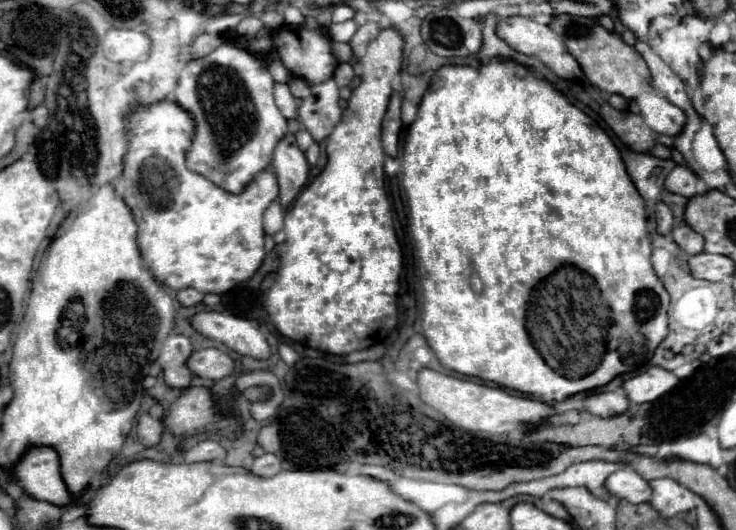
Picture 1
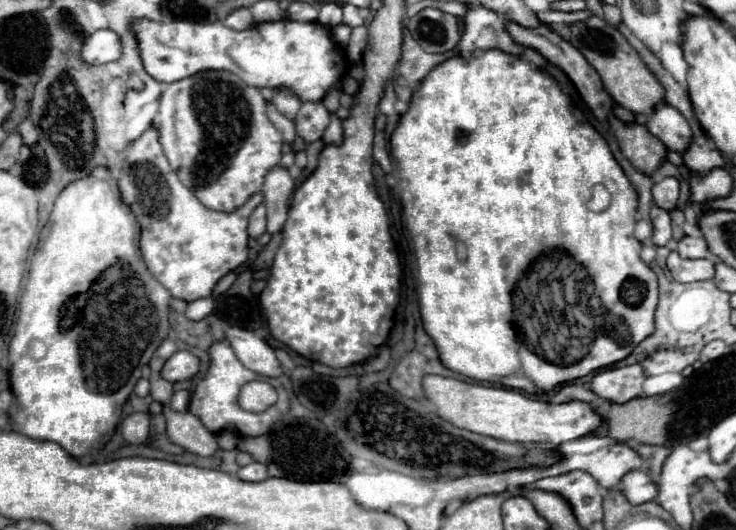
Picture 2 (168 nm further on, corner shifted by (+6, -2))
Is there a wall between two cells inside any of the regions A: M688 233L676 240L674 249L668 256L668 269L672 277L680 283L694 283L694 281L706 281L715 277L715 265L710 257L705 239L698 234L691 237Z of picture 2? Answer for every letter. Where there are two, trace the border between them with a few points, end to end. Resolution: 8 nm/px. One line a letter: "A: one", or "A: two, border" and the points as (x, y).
A: two, border (675, 251), (685, 258), (701, 259)

